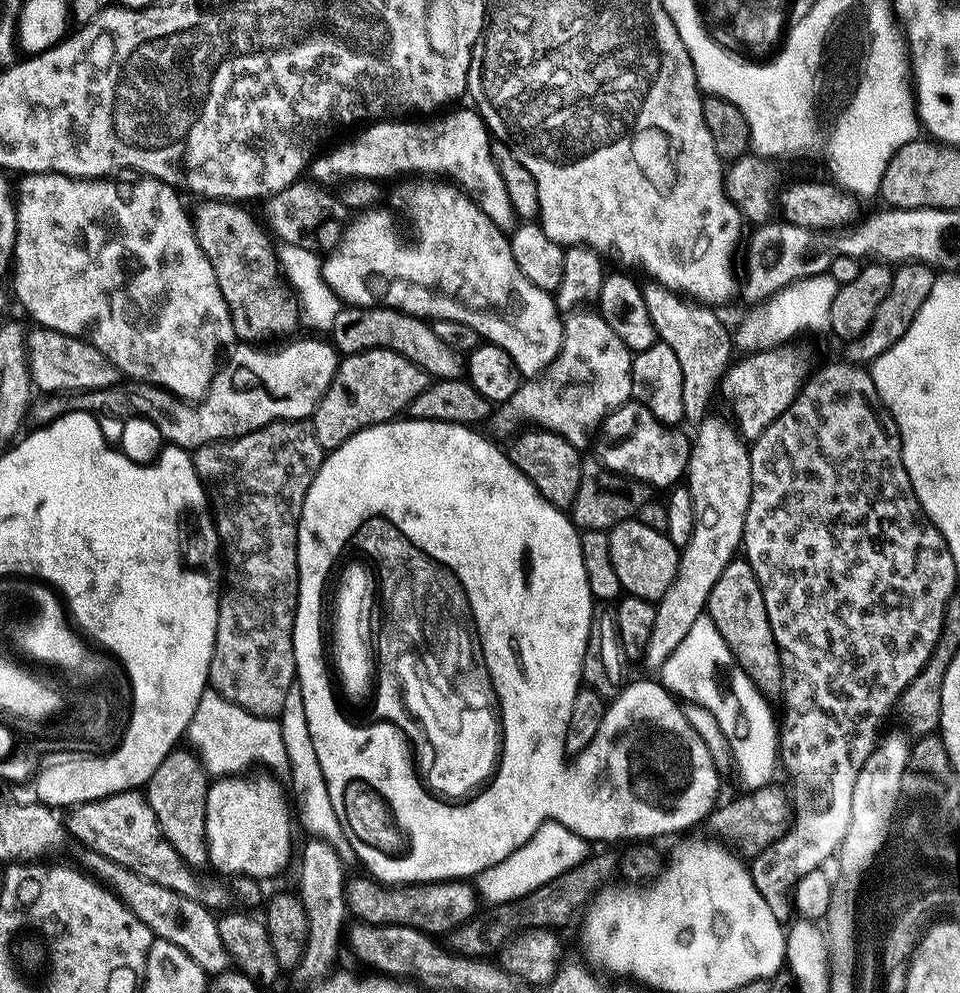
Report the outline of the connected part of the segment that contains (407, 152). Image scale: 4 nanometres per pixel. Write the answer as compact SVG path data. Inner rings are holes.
M471 107L468 108L460 108L457 110L457 112L445 111L443 114L433 115L431 118L384 118L379 122L369 123L367 126L361 127L364 129L362 129L361 132L353 138L353 140L348 140L345 142L345 144L338 145L337 148L333 150L333 152L328 152L325 154L325 156L317 155L310 164L310 172L312 168L313 176L311 179L315 181L317 185L332 186L328 184L336 184L339 182L339 180L344 180L343 182L356 182L362 180L385 182L384 180L390 179L391 176L408 176L411 174L411 172L428 172L424 174L436 174L432 172L441 172L441 174L444 175L441 177L447 178L449 181L451 181L451 183L455 184L457 188L467 192L469 196L478 198L480 209L482 209L482 211L486 214L486 218L490 218L490 222L494 222L494 226L498 226L499 228L505 230L511 230L516 227L518 221L516 219L516 215L514 214L514 206L510 206L510 194L506 194L506 182L502 182L502 174L498 170L496 159L494 159L492 156L493 141L490 139L488 125L485 124L484 120L480 117L479 112L473 110Z

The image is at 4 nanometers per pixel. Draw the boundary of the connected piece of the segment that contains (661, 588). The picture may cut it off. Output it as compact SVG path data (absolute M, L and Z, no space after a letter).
M638 519L618 522L607 531L610 542L610 562L614 562L614 570L618 573L618 582L627 595L657 601L670 590L670 582L674 582L674 574L678 570L680 549L670 542L667 534L658 530L650 530L650 526L642 526Z

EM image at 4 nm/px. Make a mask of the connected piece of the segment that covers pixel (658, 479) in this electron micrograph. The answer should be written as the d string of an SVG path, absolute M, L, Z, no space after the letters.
M629 402L611 412L600 423L594 440L594 455L601 466L618 477L640 481L656 490L668 490L679 485L688 470L690 440L676 431L680 430L658 422L646 406Z

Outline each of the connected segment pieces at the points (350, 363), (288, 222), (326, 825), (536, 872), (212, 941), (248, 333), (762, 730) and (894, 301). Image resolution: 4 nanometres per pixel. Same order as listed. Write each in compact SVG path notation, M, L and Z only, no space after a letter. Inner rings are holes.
M388 348L344 356L326 394L310 417L312 433L325 450L342 446L342 442L370 426L397 419L408 409L410 402L414 402L414 398L428 388L429 383L427 372L410 362L410 358L402 358L402 354L391 352Z
M297 182L287 184L280 192L267 197L268 224L271 233L277 236L280 244L298 246L302 250L310 250L317 254L327 254L342 240L346 225L350 220L350 210L343 199L331 196L331 191L313 183ZM275 233L275 234L274 234Z
M295 683L290 686L290 690L286 694L286 702L284 703L284 709L281 710L280 715L278 717L280 721L280 729L282 730L282 742L286 742L286 758L288 759L288 768L290 769L290 773L292 772L292 794L290 790L291 799L294 801L294 812L300 815L300 824L302 827L308 831L307 835L312 838L319 838L327 841L328 844L333 844L335 848L344 850L348 848L348 840L344 837L344 831L342 830L342 826L338 822L338 814L334 814L334 806L330 806L330 794L326 790L326 778L322 774L322 766L318 766L318 754L314 750L314 738L310 738L310 726L306 726L306 706L302 706L302 694L300 693L299 684Z
M546 820L532 832L529 840L514 850L514 854L500 857L500 861L491 864L484 872L475 877L474 887L481 901L491 906L510 902L538 890L538 886L546 886L558 874L566 874L574 866L578 866L590 855L589 841L574 834L566 826L556 820Z
M103 858L95 862L97 863L95 871L105 872L112 879L111 887L119 893L133 914L152 931L155 939L174 942L174 946L186 950L186 954L190 954L190 958L194 958L194 962L198 962L198 966L202 966L202 970L208 973L209 977L229 971L232 959L226 946L222 946L222 938L216 925L217 917L211 908L202 906L174 890L166 890L166 886L158 886L121 864L111 863Z
M204 200L197 204L200 205L196 212L194 208L194 227L198 246L202 246L210 266L214 266L222 298L226 298L228 309L232 311L237 337L244 342L268 342L271 336L284 338L292 334L287 332L294 331L296 324L298 328L301 323L300 307L293 293L282 283L278 256L268 245L269 235L265 229L260 229L255 218L244 209L247 207L239 203Z
M705 614L690 626L686 638L678 642L678 650L666 658L666 662L658 670L659 683L681 701L697 703L714 714L719 729L728 743L728 752L731 756L731 767L736 770L736 776L745 784L744 788L753 790L766 787L773 783L772 775L778 772L778 720L772 717L772 708L769 697L765 696L756 687L756 684L734 663L730 646L723 640L722 634L715 628L714 622Z
M903 264L897 267L892 273L890 290L886 298L882 298L878 310L874 310L870 326L858 338L843 345L843 359L857 366L868 366L879 360L882 354L890 350L890 346L894 346L894 342L898 342L898 338L902 338L902 334L906 334L906 330L910 330L910 322L914 322L918 310L922 310L922 302L926 302L937 279L937 273L922 264Z

